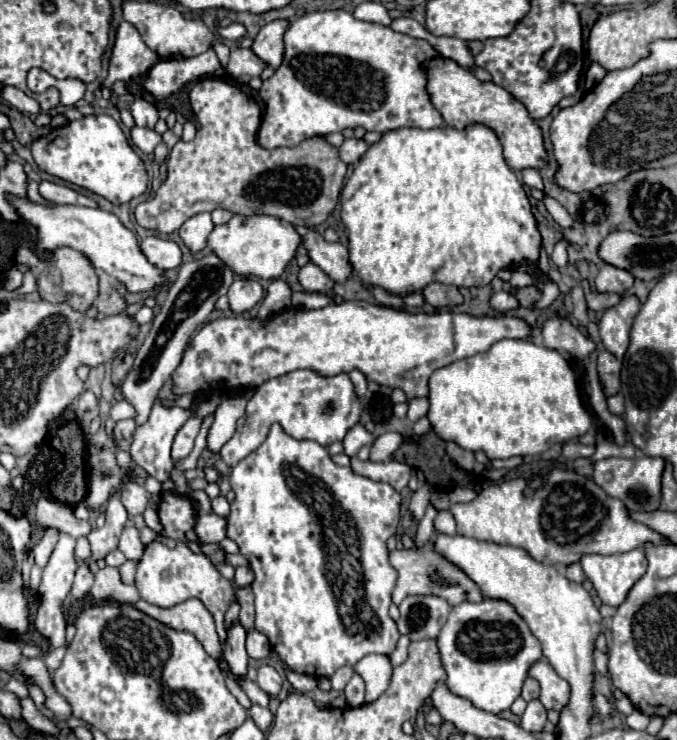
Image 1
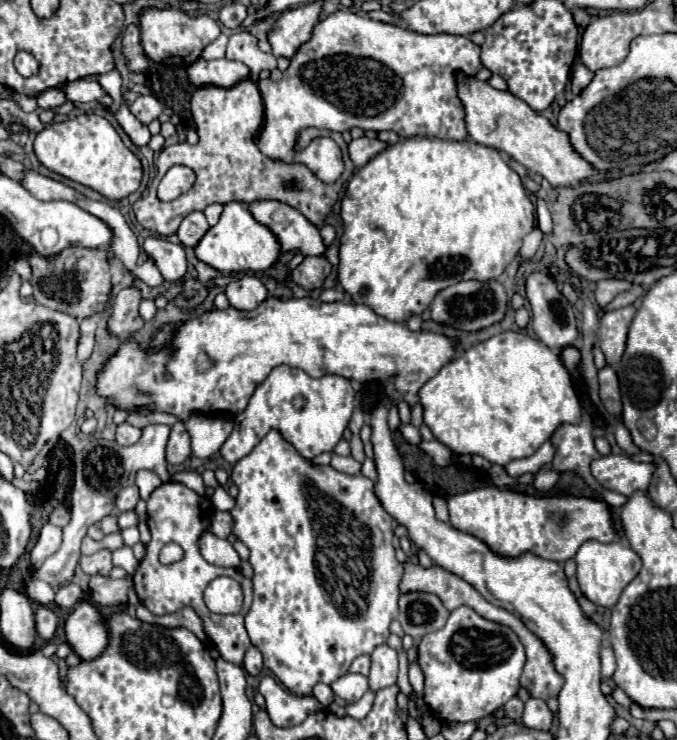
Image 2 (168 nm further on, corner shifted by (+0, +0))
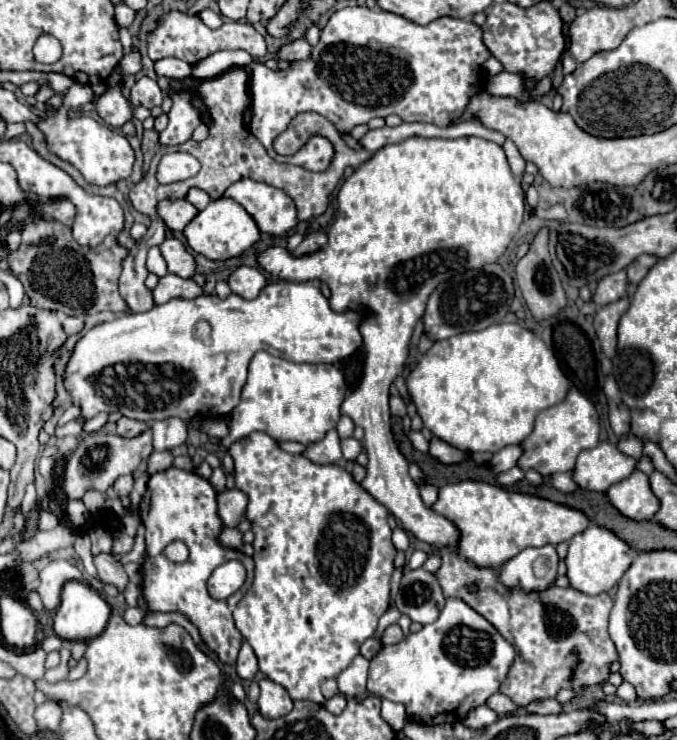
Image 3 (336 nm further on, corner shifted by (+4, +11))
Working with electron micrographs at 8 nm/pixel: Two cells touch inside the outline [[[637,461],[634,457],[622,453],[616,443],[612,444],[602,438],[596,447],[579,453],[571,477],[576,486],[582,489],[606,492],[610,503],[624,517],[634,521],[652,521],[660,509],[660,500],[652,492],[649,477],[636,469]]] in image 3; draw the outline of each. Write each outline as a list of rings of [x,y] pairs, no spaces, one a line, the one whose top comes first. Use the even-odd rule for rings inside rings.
[[[602,438],[596,447],[579,453],[571,477],[582,489],[607,492],[637,470],[637,461],[622,453],[616,443]]]
[[[641,470],[615,483],[607,489],[606,496],[617,512],[634,521],[655,520],[660,500],[652,492],[649,477]]]

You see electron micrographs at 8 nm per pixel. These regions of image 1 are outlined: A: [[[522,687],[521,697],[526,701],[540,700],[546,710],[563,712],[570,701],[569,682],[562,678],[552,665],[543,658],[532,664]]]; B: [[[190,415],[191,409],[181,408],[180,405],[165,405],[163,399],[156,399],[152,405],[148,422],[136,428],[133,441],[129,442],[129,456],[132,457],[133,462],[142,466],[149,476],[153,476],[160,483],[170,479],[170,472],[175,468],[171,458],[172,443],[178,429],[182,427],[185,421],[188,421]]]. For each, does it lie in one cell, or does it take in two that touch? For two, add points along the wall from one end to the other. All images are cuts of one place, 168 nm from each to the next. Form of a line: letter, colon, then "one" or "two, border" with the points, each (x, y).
A: two, border (529, 677), (531, 676), (539, 684), (540, 691), (537, 699)
B: one

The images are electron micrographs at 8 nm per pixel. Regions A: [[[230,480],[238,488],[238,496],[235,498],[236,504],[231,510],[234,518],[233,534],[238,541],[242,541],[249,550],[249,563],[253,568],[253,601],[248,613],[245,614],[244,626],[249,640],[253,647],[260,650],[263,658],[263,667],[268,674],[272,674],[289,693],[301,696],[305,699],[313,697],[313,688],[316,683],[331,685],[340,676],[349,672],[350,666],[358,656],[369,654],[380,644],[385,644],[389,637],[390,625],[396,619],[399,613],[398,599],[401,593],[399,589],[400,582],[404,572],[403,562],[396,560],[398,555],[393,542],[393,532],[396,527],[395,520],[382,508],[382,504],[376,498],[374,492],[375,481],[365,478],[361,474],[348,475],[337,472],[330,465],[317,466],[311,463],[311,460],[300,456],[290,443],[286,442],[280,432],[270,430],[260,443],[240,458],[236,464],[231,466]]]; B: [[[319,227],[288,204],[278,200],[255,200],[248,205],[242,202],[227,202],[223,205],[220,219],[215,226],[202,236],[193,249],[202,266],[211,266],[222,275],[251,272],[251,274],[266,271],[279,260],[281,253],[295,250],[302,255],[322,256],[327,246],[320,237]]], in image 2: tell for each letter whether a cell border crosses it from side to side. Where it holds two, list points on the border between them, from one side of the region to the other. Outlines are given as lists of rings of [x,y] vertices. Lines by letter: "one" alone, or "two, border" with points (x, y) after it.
A: one
B: two, border (247, 205), (247, 210), (270, 230), (281, 252)

